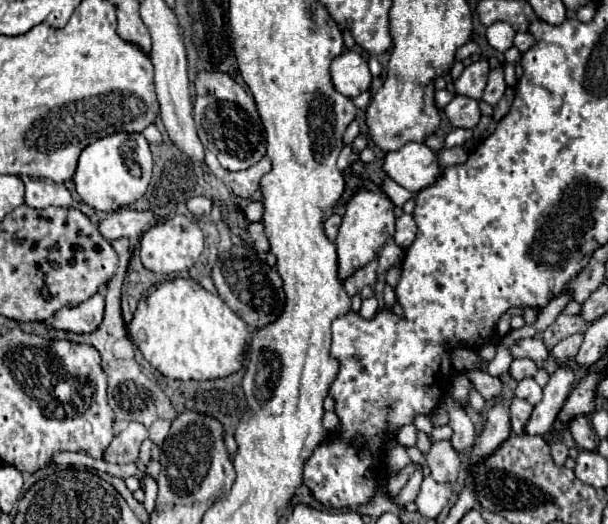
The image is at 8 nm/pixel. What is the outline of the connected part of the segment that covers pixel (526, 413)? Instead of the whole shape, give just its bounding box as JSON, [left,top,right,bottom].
[510,397,532,435]

